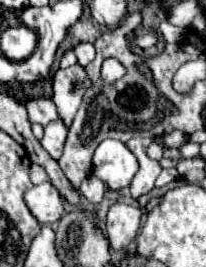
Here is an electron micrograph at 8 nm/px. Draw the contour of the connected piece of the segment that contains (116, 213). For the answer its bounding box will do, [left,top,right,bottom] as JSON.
[106,199,160,251]

